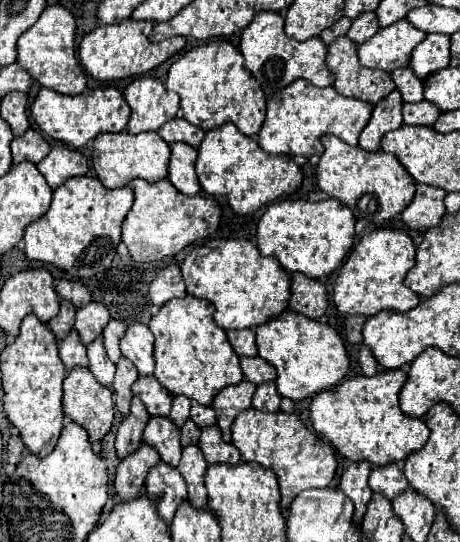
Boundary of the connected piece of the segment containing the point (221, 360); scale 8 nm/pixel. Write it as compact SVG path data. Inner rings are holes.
M191 294L173 298L149 320L149 328L155 334L155 378L173 396L183 394L209 406L221 388L243 380L239 356L227 342L225 330L213 322L209 300Z

